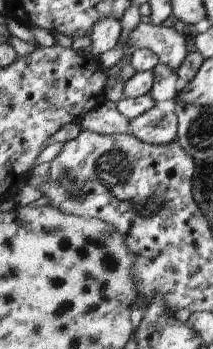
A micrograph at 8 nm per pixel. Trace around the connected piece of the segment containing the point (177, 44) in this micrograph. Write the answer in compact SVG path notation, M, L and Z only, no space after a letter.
M140 22L131 30L124 48L152 50L161 63L178 70L188 55L185 37L173 27Z

